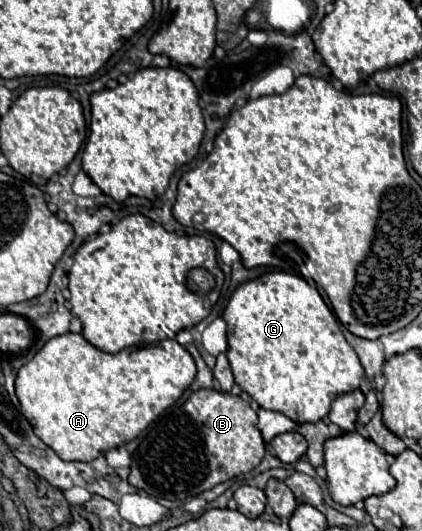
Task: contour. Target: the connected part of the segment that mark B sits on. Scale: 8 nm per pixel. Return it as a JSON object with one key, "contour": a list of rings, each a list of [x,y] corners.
{"contour":[[[197,390],[189,396],[185,404],[163,412],[145,430],[141,444],[137,446],[133,454],[129,484],[139,490],[145,490],[149,496],[179,502],[191,496],[199,496],[201,492],[211,490],[213,486],[233,476],[253,470],[261,462],[263,454],[265,454],[265,444],[257,428],[257,412],[251,408],[251,404],[243,396],[217,392],[217,390]]]}

